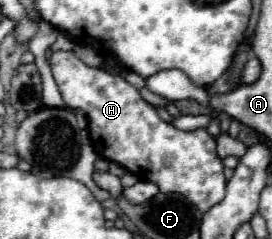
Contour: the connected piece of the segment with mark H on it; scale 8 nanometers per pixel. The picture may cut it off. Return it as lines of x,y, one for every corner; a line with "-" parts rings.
53,52
49,64
53,70
53,78
65,100
65,106
85,112
85,116
89,120
91,144
101,158
121,164
131,174
135,174
139,180
143,180
143,176
145,176
147,180
155,182
161,192
177,192
177,194
185,196
201,212
207,212
211,206
215,206
217,202
223,200
225,184
227,184
227,180
223,176
223,162
217,156
215,140
207,134
207,130
185,132
185,130
179,130
173,124
161,120
155,106
149,104
147,100
143,100
135,86
131,86
121,76
113,76
113,74
105,72
103,68
91,68
91,66
83,64
77,56
73,56
73,52

